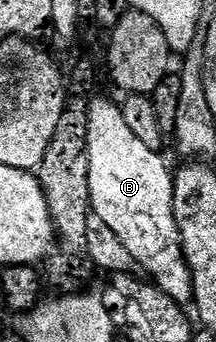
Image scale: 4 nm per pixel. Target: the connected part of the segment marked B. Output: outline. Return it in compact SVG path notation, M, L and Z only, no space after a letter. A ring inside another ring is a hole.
M95 96L90 103L90 118L88 119L87 153L90 170L88 183L91 185L90 207L93 213L100 215L112 231L116 231L120 243L132 251L142 271L146 271L153 284L165 291L178 305L189 306L194 300L192 287L192 271L188 271L186 256L182 250L180 231L176 227L174 218L174 177L172 169L162 162L162 153L148 147L136 139L136 134L128 127L127 120L122 114L122 106L116 100L109 101L106 97Z

